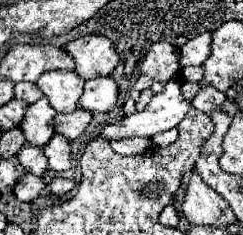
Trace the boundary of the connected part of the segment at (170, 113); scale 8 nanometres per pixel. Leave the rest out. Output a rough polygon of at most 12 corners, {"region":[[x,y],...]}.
{"region":[[170,79],[144,111],[102,129],[106,141],[174,129],[190,111],[180,79]]}

